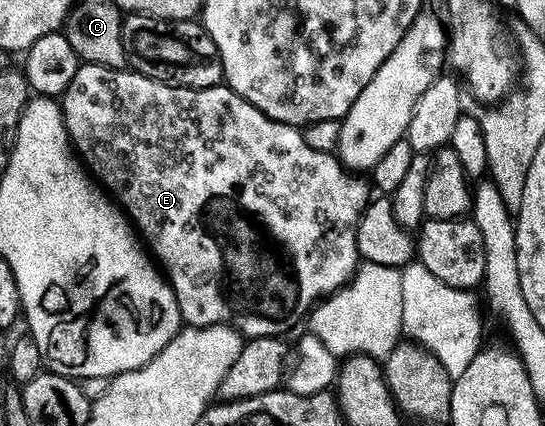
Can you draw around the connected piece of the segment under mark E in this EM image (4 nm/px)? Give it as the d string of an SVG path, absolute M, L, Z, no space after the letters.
M83 63L77 73L73 73L73 81L69 81L67 90L61 96L61 106L67 136L71 138L76 156L85 164L86 170L106 188L110 198L121 205L150 254L161 264L165 278L177 297L180 320L186 326L208 327L229 323L252 339L266 335L282 336L287 333L283 331L289 330L299 318L302 320L320 300L331 296L354 278L361 264L355 230L359 228L359 218L372 198L372 188L366 178L352 173L334 154L317 153L317 149L309 149L298 126L270 119L261 113L261 109L242 99L226 85L174 87L171 83L151 79L140 71L92 63Z

